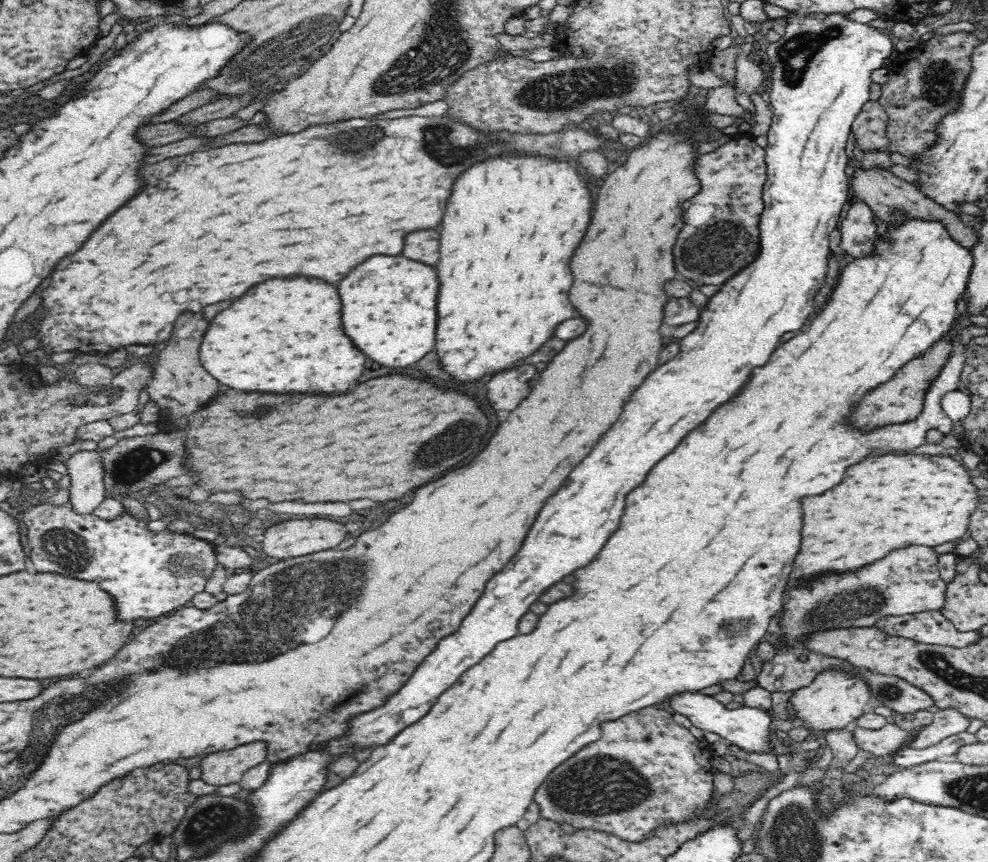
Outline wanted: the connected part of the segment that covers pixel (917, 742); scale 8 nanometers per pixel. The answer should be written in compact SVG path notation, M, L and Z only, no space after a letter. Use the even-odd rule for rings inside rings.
M945 709L934 714L934 720L929 725L921 726L920 734L912 738L906 747L926 748L940 743L948 736L966 734L970 721L956 709Z

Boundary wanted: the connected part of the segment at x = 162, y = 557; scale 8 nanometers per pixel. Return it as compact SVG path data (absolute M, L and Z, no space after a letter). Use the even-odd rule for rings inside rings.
M45 501L34 503L32 508L24 511L22 522L26 526L28 556L38 572L58 572L70 578L96 580L102 584L102 590L112 594L118 618L120 620L140 620L140 618L162 617L178 606L188 604L192 597L205 590L205 584L216 568L215 545L200 540L193 534L172 532L164 529L158 532L146 529L149 519L136 519L124 511L113 519L102 519L93 512L78 514L70 503L54 506Z

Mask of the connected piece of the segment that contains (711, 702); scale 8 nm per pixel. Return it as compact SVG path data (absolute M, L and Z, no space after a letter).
M684 692L680 695L675 695L668 700L670 709L674 713L678 713L688 717L690 722L706 732L714 732L724 739L727 745L738 746L746 752L760 752L760 754L770 754L771 736L768 730L768 718L770 714L752 707L742 706L736 710L728 710L724 704L720 704L714 697L705 696L700 693Z

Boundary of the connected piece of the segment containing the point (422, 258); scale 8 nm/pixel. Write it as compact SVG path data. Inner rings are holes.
M416 230L408 234L408 238L404 238L402 256L434 266L440 256L438 248L440 248L440 242L438 242L436 230Z

